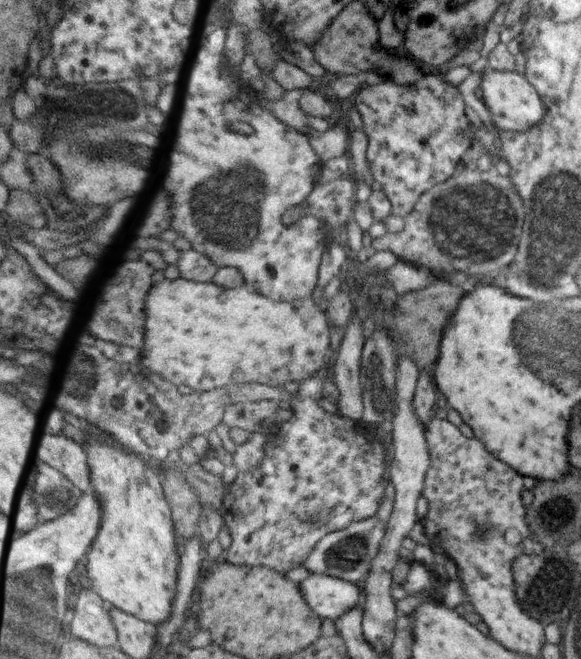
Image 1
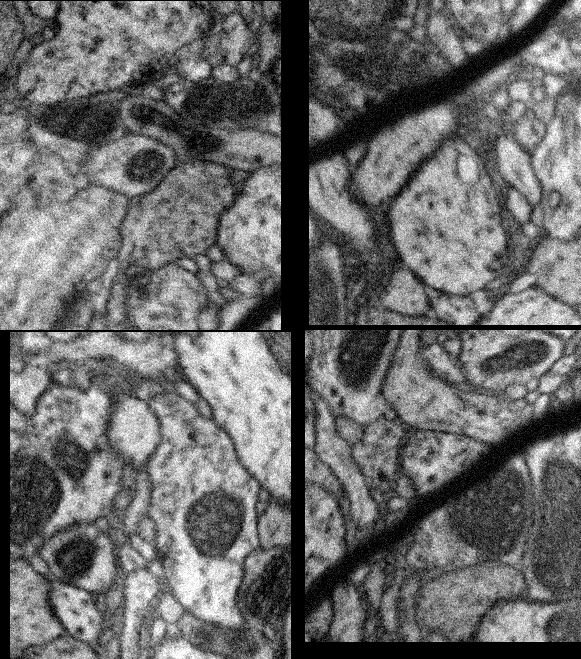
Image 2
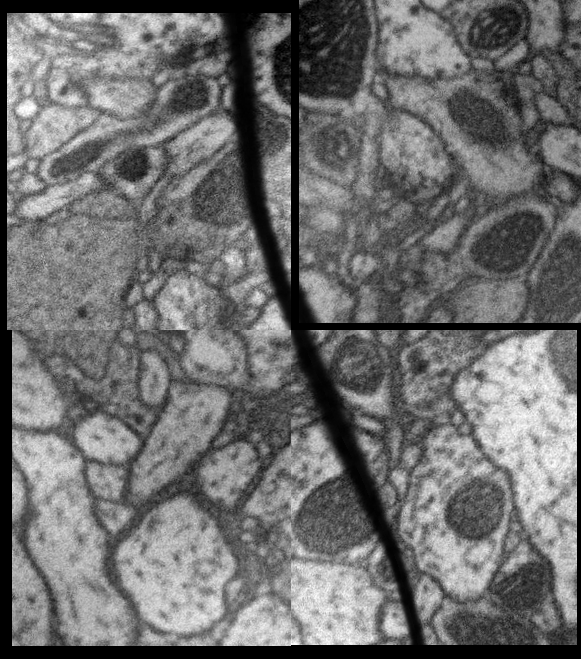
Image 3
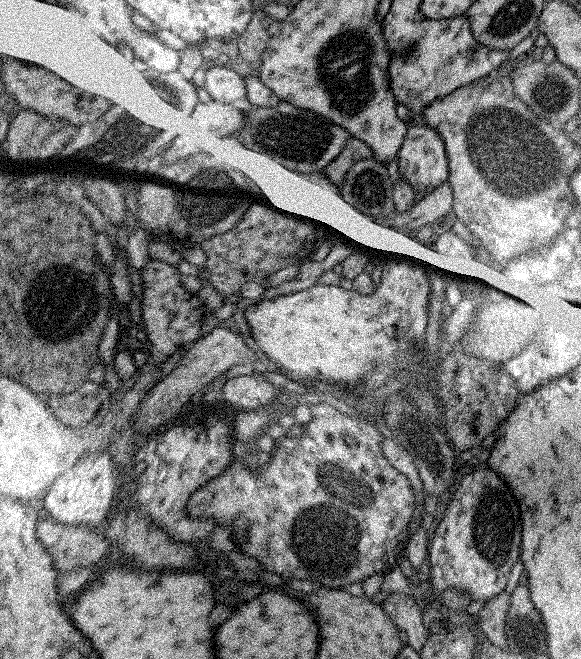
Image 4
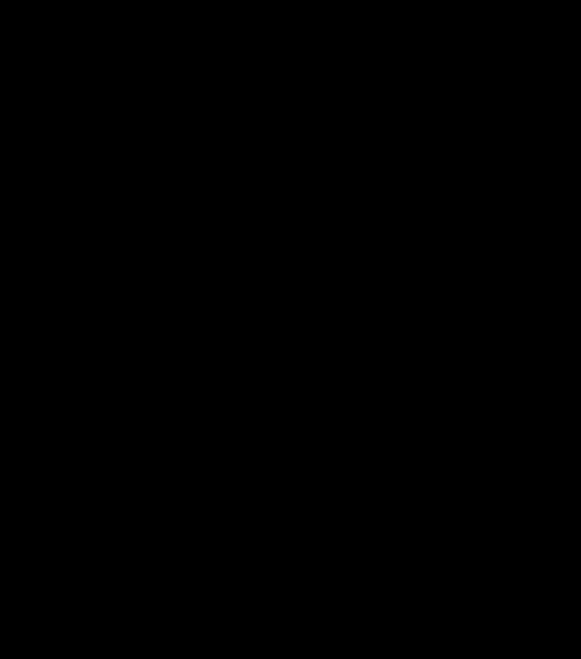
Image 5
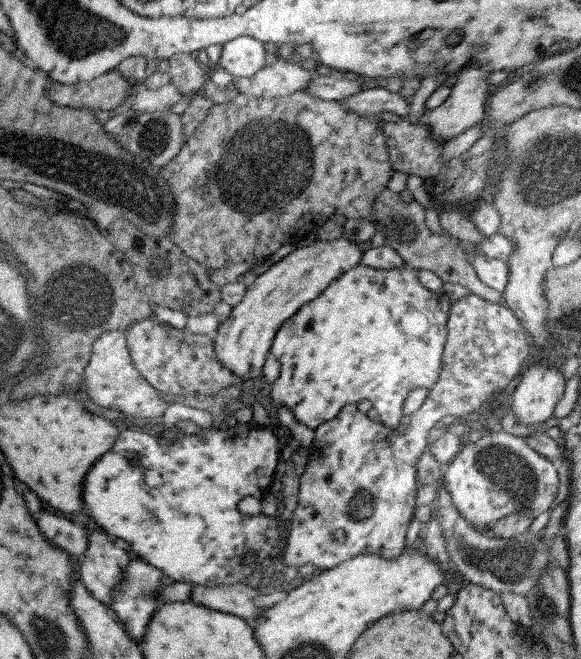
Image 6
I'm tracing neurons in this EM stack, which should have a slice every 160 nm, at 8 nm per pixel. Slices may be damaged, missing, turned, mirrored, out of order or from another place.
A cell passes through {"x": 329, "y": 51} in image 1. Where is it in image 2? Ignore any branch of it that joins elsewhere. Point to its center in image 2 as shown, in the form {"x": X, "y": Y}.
{"x": 420, "y": 401}

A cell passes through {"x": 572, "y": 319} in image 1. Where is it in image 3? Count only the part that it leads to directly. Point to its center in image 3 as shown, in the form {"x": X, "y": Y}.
{"x": 542, "y": 399}

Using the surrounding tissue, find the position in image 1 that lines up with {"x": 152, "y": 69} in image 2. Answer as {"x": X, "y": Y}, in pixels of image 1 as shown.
{"x": 169, "y": 69}

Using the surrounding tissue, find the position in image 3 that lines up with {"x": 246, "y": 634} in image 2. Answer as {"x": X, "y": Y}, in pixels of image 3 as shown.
{"x": 498, "y": 625}

